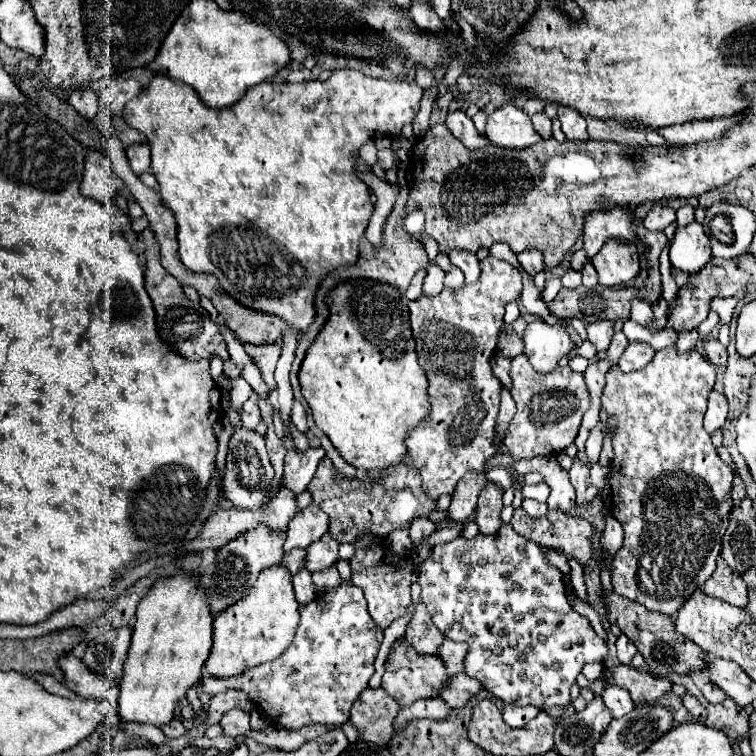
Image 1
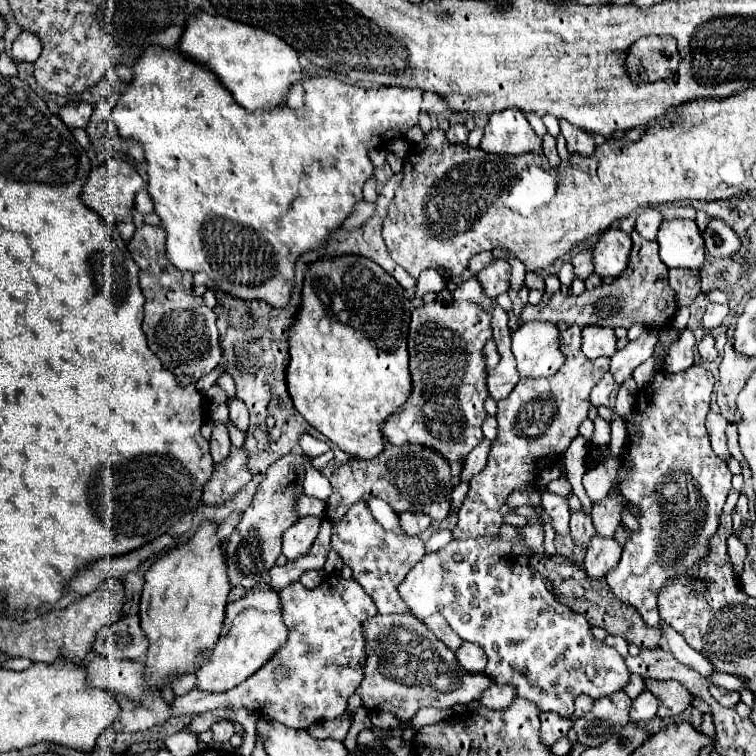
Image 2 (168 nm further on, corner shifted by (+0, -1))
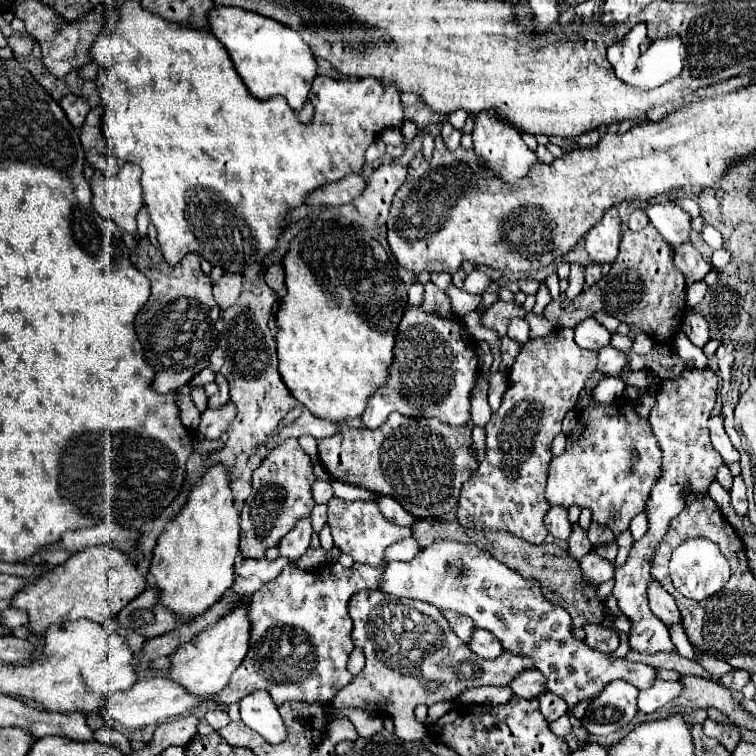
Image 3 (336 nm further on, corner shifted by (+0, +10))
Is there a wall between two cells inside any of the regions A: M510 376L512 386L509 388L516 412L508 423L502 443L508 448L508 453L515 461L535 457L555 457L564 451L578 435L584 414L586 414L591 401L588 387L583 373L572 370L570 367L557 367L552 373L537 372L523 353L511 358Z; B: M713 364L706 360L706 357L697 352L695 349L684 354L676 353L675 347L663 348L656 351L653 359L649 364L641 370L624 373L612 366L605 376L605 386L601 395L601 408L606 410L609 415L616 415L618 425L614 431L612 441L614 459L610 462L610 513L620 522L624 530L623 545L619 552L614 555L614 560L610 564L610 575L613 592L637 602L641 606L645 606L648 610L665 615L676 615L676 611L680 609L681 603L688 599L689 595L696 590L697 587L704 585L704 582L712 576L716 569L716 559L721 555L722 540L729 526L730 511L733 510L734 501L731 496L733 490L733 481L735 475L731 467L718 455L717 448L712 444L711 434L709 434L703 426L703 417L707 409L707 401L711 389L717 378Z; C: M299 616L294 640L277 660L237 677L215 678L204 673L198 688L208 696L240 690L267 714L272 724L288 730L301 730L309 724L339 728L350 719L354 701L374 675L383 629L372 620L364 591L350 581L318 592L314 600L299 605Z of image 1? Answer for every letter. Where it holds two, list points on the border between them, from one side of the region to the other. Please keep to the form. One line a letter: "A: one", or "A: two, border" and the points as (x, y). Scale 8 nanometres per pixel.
A: one
B: one
C: one

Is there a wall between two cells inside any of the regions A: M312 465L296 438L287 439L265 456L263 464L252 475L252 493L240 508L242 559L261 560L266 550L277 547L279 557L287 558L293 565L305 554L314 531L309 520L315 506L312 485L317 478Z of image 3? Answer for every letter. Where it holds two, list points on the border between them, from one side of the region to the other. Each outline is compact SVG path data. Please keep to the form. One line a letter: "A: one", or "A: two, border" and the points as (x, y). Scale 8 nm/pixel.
A: two, border (308, 519), (306, 517), (301, 518), (279, 541), (277, 546)

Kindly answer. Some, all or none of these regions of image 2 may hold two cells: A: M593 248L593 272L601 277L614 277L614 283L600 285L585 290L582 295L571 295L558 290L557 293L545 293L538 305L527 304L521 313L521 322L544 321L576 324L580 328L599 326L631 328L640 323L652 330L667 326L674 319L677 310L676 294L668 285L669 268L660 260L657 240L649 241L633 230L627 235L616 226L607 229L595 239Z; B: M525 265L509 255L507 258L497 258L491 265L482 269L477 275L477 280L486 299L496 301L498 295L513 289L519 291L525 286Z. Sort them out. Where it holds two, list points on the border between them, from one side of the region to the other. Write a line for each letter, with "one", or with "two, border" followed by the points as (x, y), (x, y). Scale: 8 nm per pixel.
A: two, border (630, 235), (632, 245), (628, 256), (628, 265), (615, 278)
B: two, border (504, 260), (511, 267), (509, 279), (511, 288)

